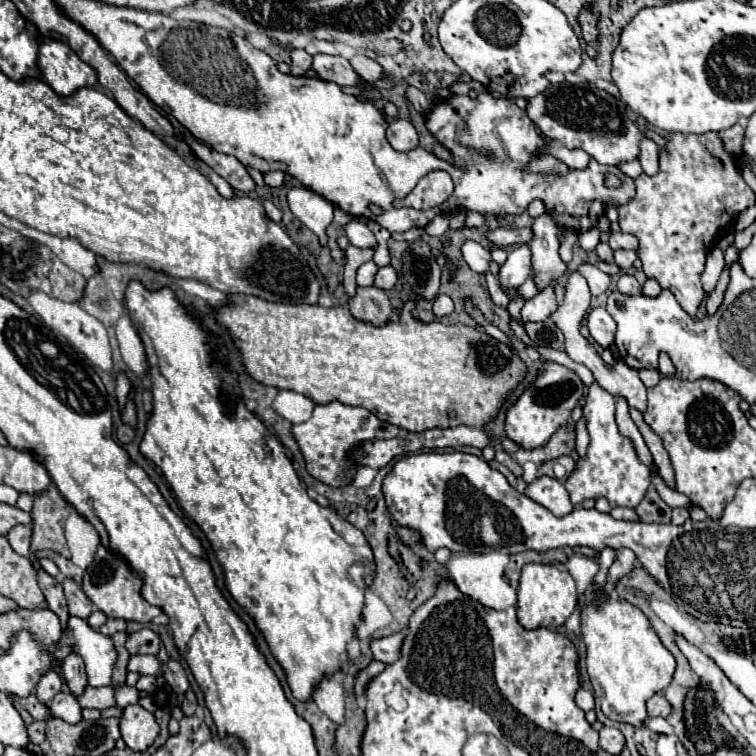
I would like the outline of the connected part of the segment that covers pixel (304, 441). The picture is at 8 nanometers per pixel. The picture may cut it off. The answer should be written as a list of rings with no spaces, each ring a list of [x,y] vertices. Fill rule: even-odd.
[[[333,401],[327,405],[317,405],[313,409],[313,415],[305,423],[293,425],[293,437],[303,453],[307,473],[311,477],[323,481],[325,485],[341,487],[341,485],[349,485],[353,475],[357,473],[357,467],[351,465],[351,461],[347,457],[347,451],[369,439],[399,437],[399,427],[377,419],[371,411],[367,411],[363,407],[351,407],[351,405]]]

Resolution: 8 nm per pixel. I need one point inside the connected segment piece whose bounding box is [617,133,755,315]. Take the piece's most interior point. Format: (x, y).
(677, 215)

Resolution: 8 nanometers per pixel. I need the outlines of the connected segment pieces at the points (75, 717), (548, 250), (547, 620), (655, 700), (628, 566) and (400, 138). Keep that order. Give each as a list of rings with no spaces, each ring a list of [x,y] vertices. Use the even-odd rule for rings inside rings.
[[[61,691],[59,695],[55,695],[53,703],[49,705],[49,711],[53,713],[53,717],[59,717],[67,723],[79,723],[83,719],[79,701],[67,691]]]
[[[543,213],[535,217],[531,231],[533,239],[529,247],[533,253],[533,275],[537,277],[539,289],[545,289],[547,285],[555,285],[565,273],[565,263],[557,253],[559,235],[563,229],[553,221],[549,213]]]
[[[529,563],[523,567],[517,587],[517,619],[525,629],[561,627],[567,621],[567,617],[575,611],[575,607],[577,587],[569,573],[541,563]]]
[[[655,693],[649,701],[647,701],[647,717],[667,717],[671,713],[671,705],[669,701],[663,697],[663,693]]]
[[[617,549],[615,553],[617,553],[615,555],[615,561],[609,567],[609,581],[605,583],[605,595],[609,595],[615,589],[615,583],[623,575],[627,575],[629,571],[633,571],[633,567],[637,563],[637,557],[635,557],[635,553],[631,549]]]
[[[395,119],[395,121],[389,123],[387,141],[397,151],[411,151],[411,149],[415,149],[419,145],[419,135],[417,135],[415,127],[411,125],[411,121]]]

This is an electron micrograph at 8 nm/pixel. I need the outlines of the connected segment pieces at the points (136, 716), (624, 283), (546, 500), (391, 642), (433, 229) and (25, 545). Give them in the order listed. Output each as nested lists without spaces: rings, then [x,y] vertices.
[[[141,705],[125,707],[121,717],[121,737],[133,751],[145,751],[159,735],[159,725],[147,709]]]
[[[623,273],[623,275],[619,277],[617,289],[619,289],[621,293],[625,293],[625,295],[639,295],[639,293],[641,293],[639,281],[637,281],[633,275],[627,275],[627,273]]]
[[[541,475],[533,483],[527,483],[525,495],[531,497],[533,501],[541,503],[543,507],[547,507],[557,517],[563,517],[563,515],[571,513],[571,509],[573,509],[563,483],[559,483],[553,477],[547,477],[547,475]]]
[[[395,633],[389,637],[373,639],[371,641],[371,651],[377,661],[383,663],[395,663],[399,659],[399,645],[403,645],[403,633]]]
[[[439,213],[439,215],[431,221],[431,227],[425,227],[425,231],[427,231],[429,235],[435,235],[435,237],[441,237],[447,229],[449,229],[447,213]]]
[[[15,525],[11,531],[9,531],[9,535],[7,535],[7,539],[9,539],[9,543],[11,543],[11,547],[19,553],[19,555],[23,555],[23,557],[27,557],[31,551],[31,525]]]

